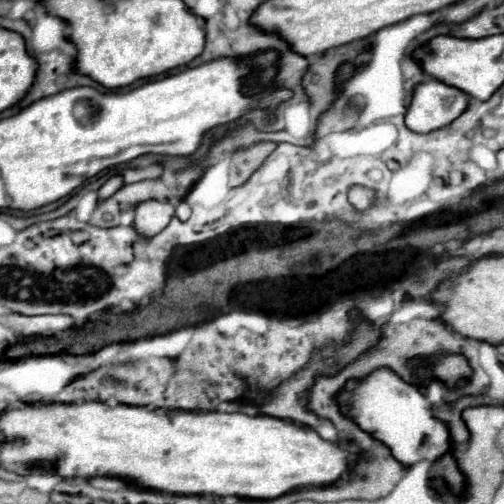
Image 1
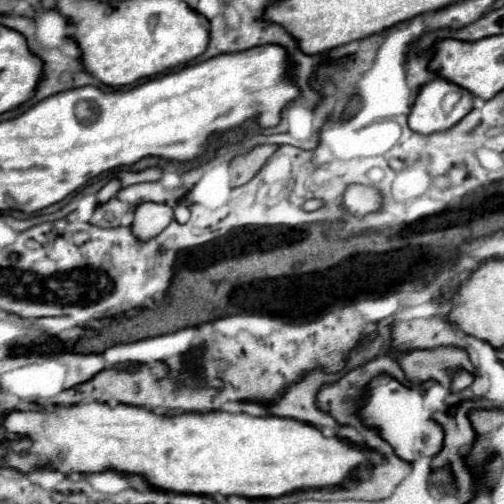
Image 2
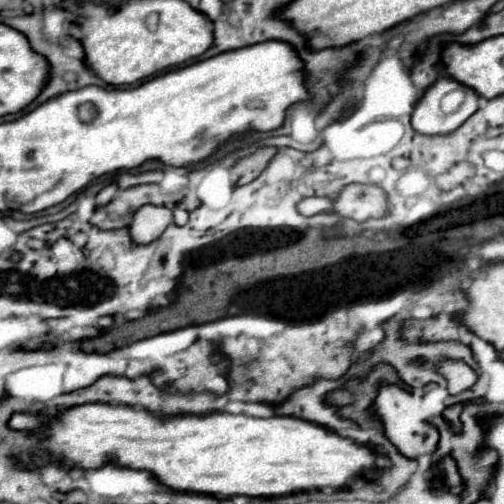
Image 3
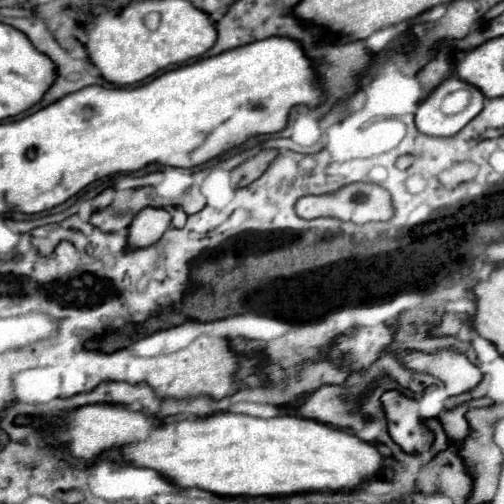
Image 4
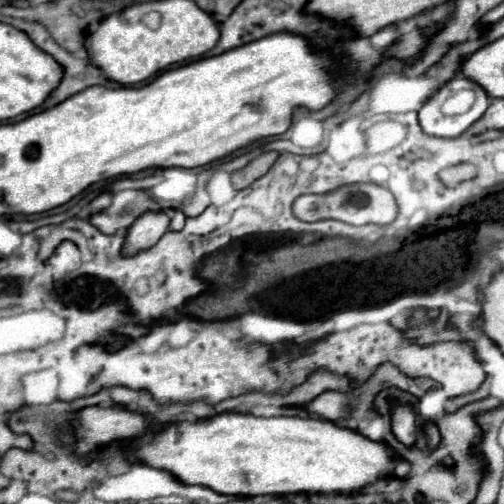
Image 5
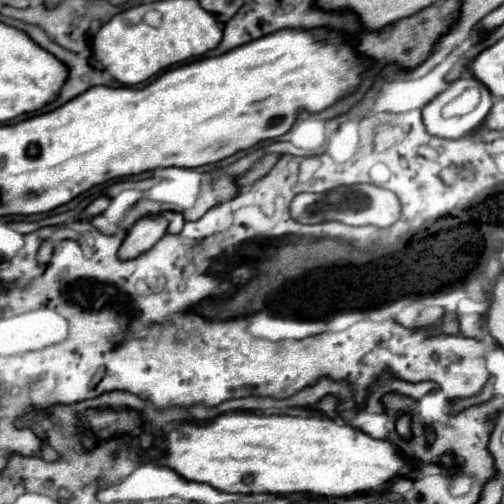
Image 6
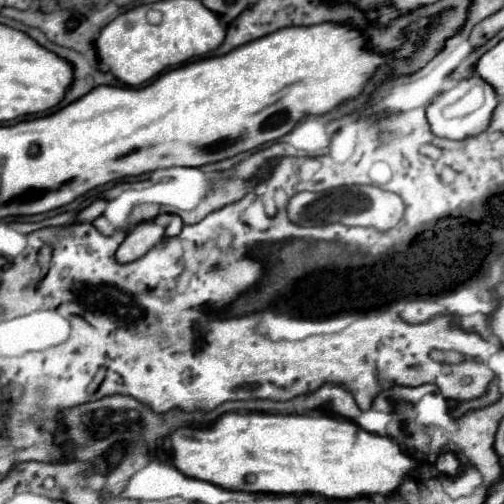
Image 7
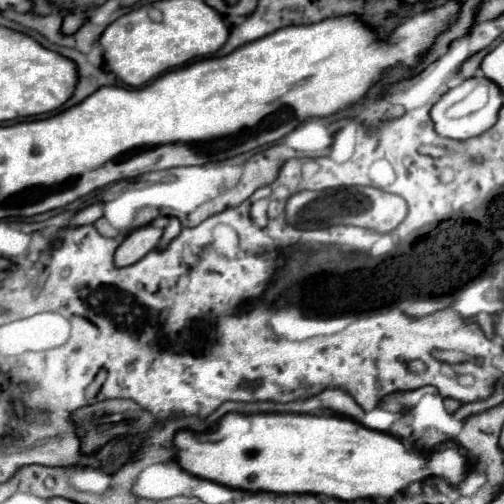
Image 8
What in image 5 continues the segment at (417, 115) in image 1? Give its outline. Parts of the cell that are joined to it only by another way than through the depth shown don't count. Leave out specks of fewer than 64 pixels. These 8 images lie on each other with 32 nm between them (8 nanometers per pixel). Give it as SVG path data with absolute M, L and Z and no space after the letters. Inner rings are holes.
M458 74L458 76L454 76L450 82L446 82L446 84L418 110L418 122L420 122L420 128L422 128L426 134L430 134L430 136L456 138L456 136L460 136L472 122L476 122L476 120L484 114L484 110L488 108L488 104L490 104L490 98L486 96L486 92L484 92L478 84L466 80L462 74ZM462 88L470 88L470 90L476 92L476 102L474 102L474 106L472 106L466 114L462 114L462 116L442 116L442 110L440 110L440 108L442 108L444 100L446 100L448 96L456 94L456 92L462 90Z

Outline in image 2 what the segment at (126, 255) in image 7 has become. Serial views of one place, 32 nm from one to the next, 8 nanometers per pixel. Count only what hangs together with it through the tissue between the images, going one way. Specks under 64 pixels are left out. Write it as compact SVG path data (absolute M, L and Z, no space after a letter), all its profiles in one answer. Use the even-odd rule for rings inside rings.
M144 202L134 212L132 232L140 240L150 240L158 236L174 218L174 210L168 204L158 202Z

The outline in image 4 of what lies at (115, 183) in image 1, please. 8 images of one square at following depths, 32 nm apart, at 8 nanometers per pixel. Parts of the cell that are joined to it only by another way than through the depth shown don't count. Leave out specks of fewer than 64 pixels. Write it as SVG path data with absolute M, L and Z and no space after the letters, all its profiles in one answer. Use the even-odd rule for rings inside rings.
M106 188L106 190L102 190L102 192L94 198L94 208L106 208L108 204L112 204L114 194L116 194L114 188Z

